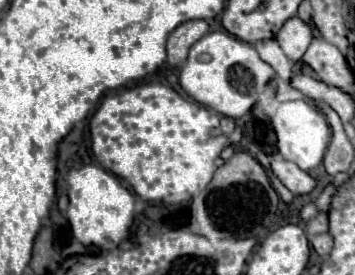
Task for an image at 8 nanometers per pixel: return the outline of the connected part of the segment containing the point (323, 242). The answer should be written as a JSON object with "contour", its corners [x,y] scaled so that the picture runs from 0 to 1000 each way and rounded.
{"contour":[[[896,851],[896,858],[879,858],[873,880],[879,880],[885,909],[890,909],[907,938],[918,938],[918,931],[930,924],[930,909],[935,909],[935,865],[930,865],[930,851]]]}

